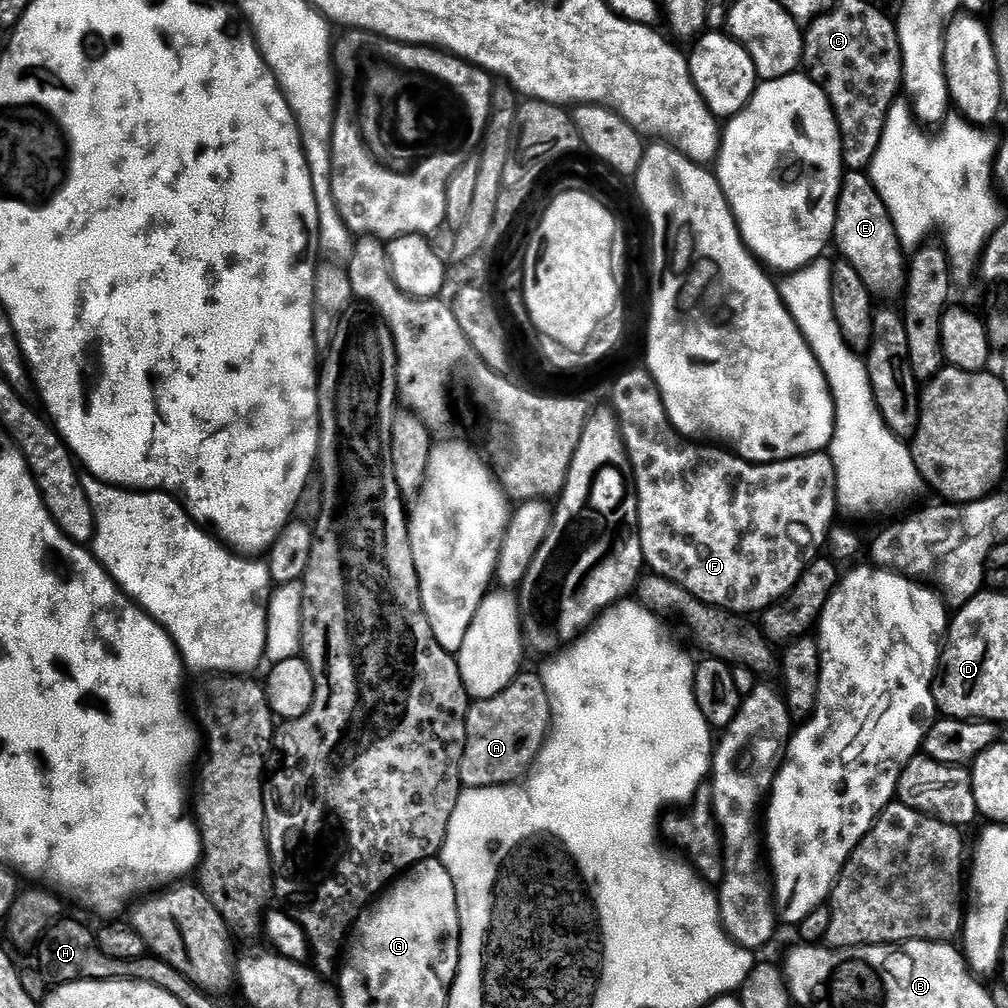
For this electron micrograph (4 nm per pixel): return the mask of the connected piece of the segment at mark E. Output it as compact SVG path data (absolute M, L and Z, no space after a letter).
M867 171L844 173L844 179L840 182L840 196L836 200L834 244L840 247L844 255L841 257L847 264L858 270L858 278L866 282L873 297L899 297L905 291L906 252L900 246L894 222Z

